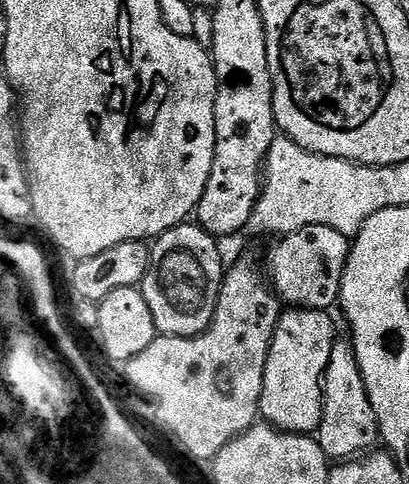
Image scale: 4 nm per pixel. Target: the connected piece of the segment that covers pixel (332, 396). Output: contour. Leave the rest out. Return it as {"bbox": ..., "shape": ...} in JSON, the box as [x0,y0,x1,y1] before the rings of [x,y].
{"bbox":[318,339,380,463],"shape":[[[337,339],[330,351],[330,363],[326,363],[318,440],[332,463],[359,458],[375,446],[372,444],[380,441],[378,419],[374,415],[374,407],[370,407],[370,395],[366,395],[366,383],[358,367],[358,355],[348,339]]]}

